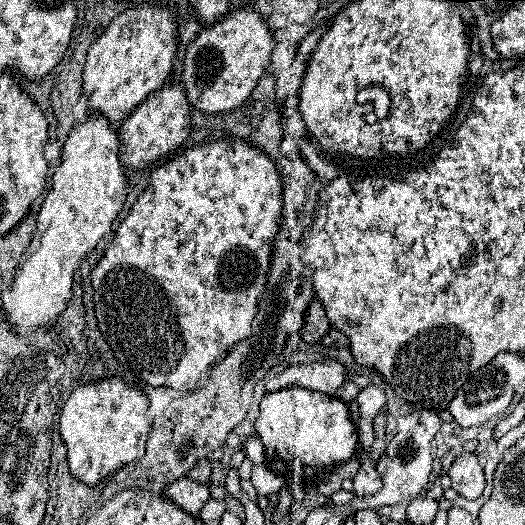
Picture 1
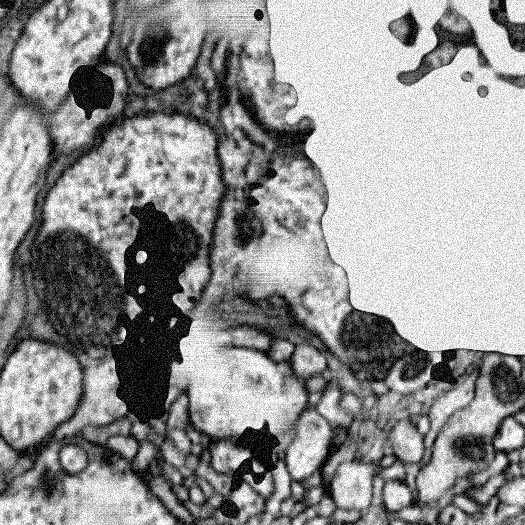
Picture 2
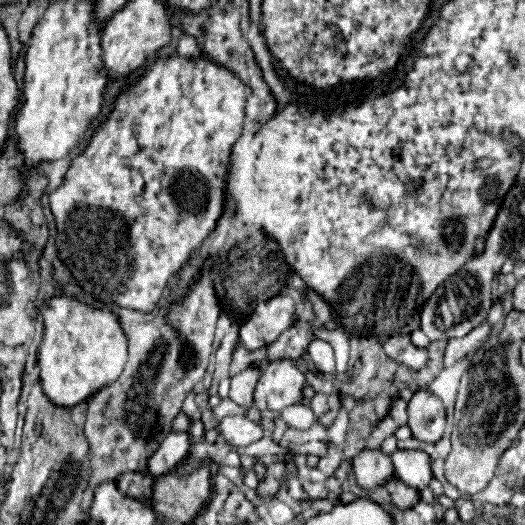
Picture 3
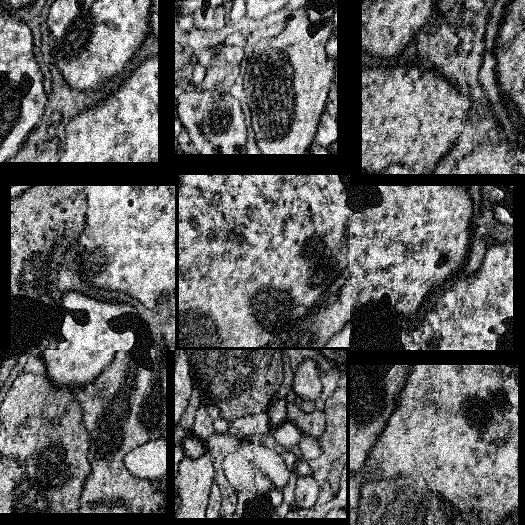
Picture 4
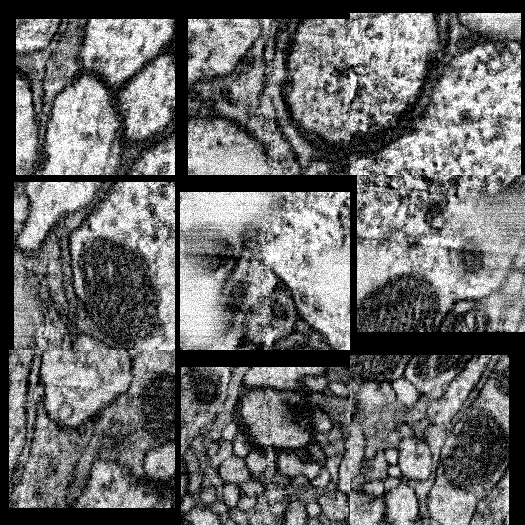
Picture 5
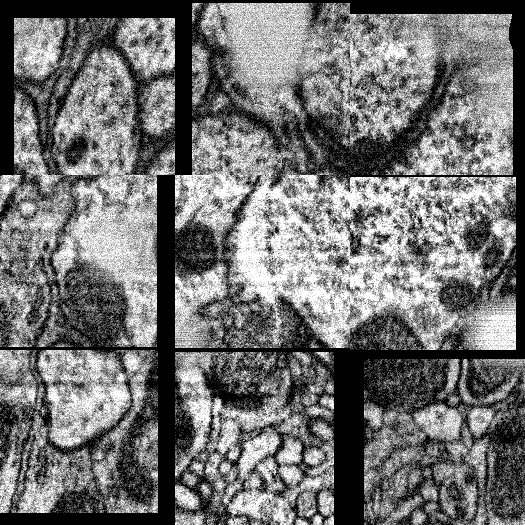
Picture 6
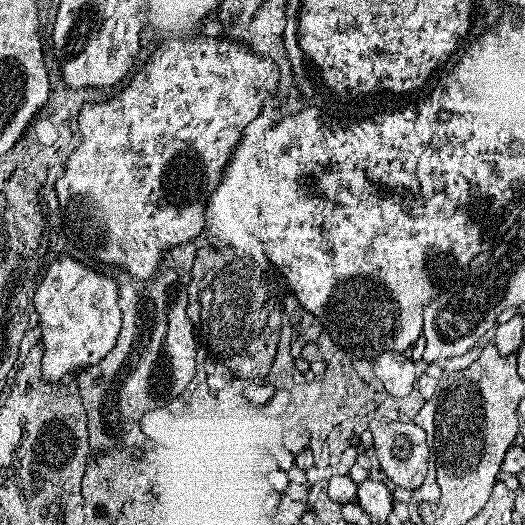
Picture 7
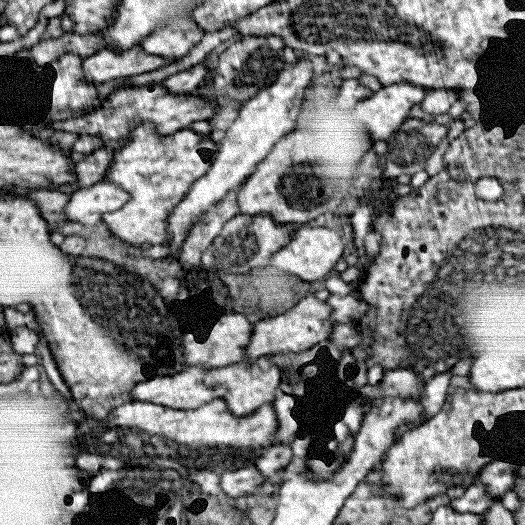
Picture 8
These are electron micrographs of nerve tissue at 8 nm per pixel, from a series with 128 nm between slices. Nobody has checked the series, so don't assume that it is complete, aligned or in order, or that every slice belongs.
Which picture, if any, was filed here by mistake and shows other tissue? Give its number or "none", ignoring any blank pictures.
8

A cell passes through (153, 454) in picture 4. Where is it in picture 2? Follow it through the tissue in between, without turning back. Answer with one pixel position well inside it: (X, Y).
(127, 448)

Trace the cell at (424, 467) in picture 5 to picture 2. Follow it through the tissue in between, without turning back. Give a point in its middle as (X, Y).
(408, 443)

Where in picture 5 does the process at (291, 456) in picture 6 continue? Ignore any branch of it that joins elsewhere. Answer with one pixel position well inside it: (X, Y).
(258, 461)

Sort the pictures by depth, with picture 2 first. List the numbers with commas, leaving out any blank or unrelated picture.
2, 1, 5, 3, 6, 7, 4

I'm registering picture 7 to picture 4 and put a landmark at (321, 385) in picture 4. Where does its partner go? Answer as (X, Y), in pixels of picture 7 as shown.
(319, 356)

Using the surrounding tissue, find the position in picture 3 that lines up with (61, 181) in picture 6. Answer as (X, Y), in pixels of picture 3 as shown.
(63, 123)

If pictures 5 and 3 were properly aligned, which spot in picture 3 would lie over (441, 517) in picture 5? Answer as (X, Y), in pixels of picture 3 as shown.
(461, 468)

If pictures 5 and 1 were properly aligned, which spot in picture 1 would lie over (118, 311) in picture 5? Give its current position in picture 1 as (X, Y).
(137, 338)

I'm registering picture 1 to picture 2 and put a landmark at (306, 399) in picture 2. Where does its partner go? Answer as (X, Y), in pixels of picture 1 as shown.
(373, 428)

